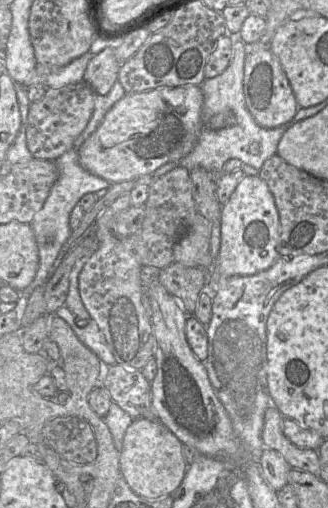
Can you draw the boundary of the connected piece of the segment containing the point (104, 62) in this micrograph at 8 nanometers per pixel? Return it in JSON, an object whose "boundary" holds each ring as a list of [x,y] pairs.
{"boundary":[[[107,47],[90,59],[83,80],[96,94],[106,95],[118,81],[120,66],[115,48]]]}

